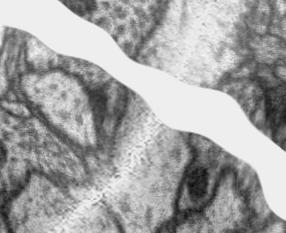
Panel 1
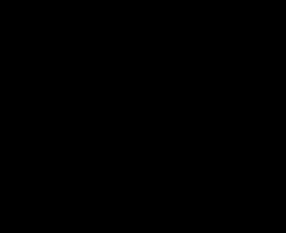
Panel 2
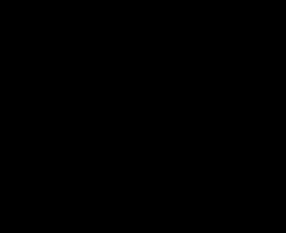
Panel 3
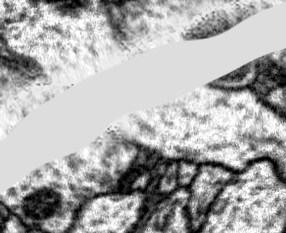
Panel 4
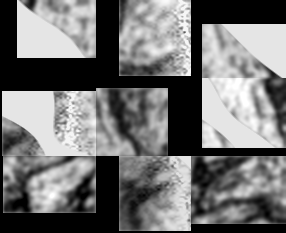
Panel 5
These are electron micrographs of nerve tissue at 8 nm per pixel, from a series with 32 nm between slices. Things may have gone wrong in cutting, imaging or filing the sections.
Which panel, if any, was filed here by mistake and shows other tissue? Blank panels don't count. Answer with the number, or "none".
none

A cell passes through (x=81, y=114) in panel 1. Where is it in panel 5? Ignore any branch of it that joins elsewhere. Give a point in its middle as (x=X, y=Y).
(x=51, y=188)

